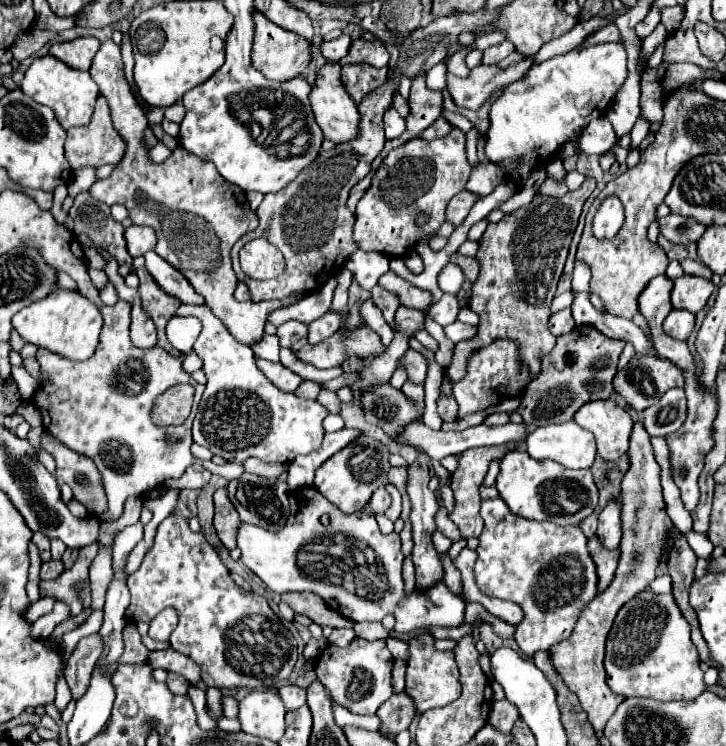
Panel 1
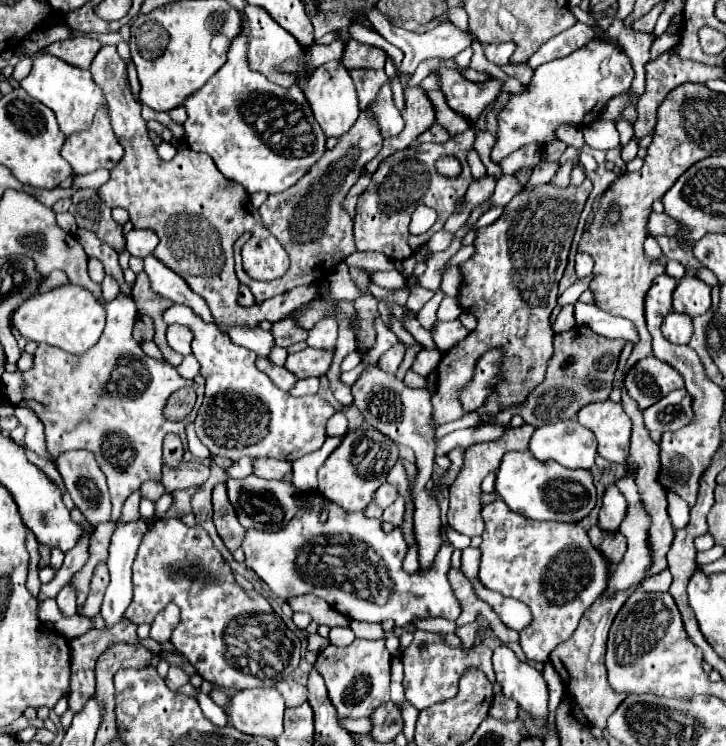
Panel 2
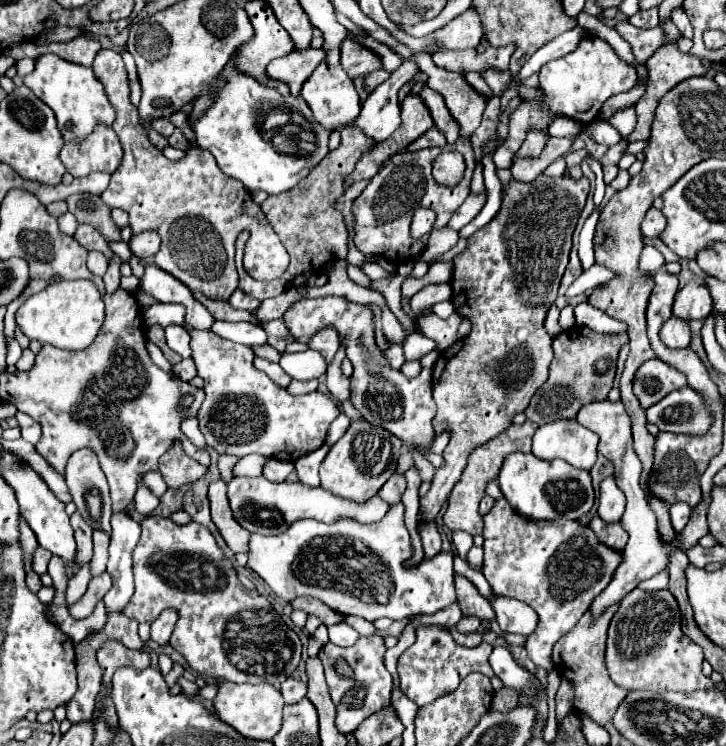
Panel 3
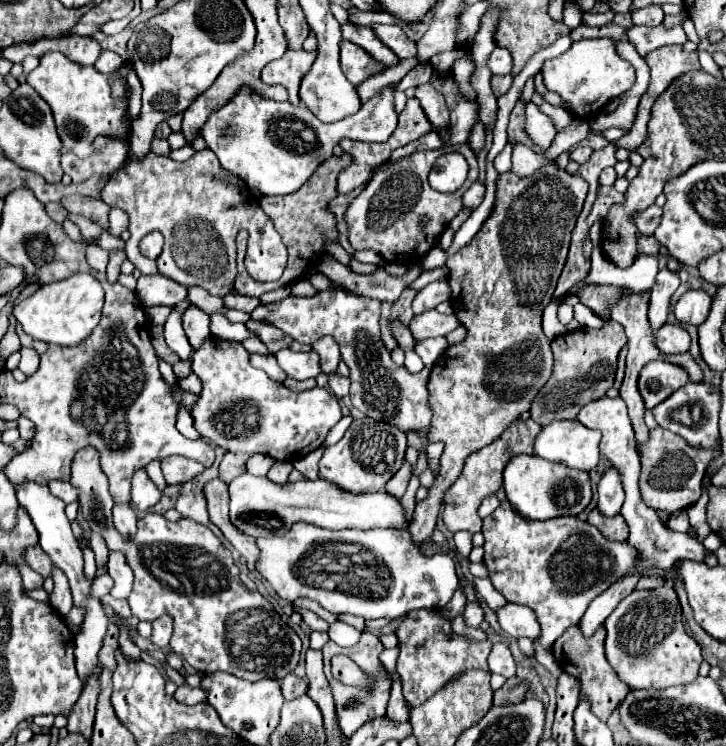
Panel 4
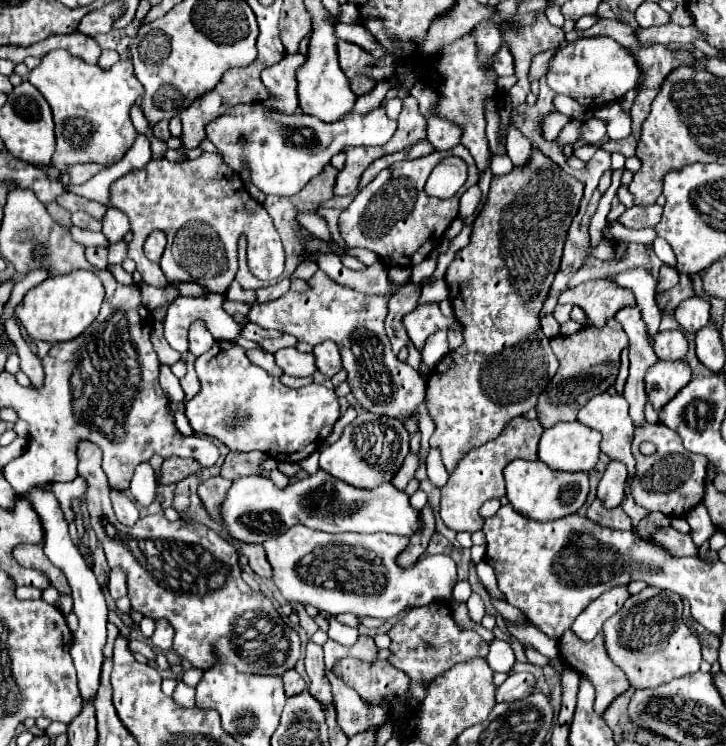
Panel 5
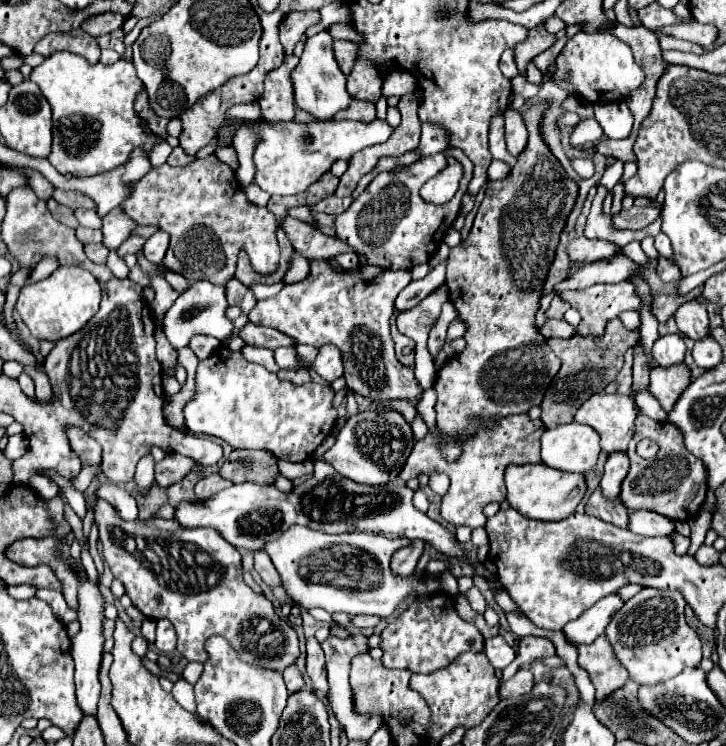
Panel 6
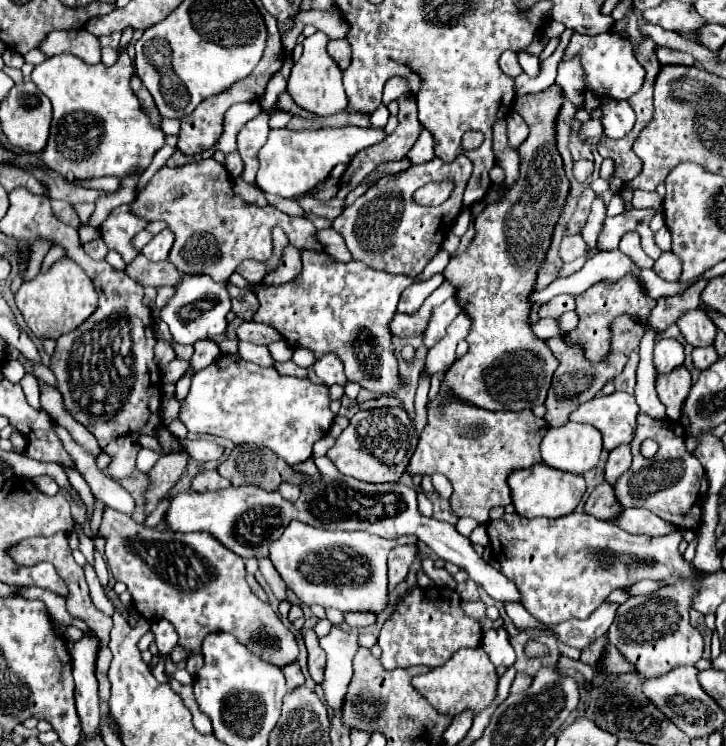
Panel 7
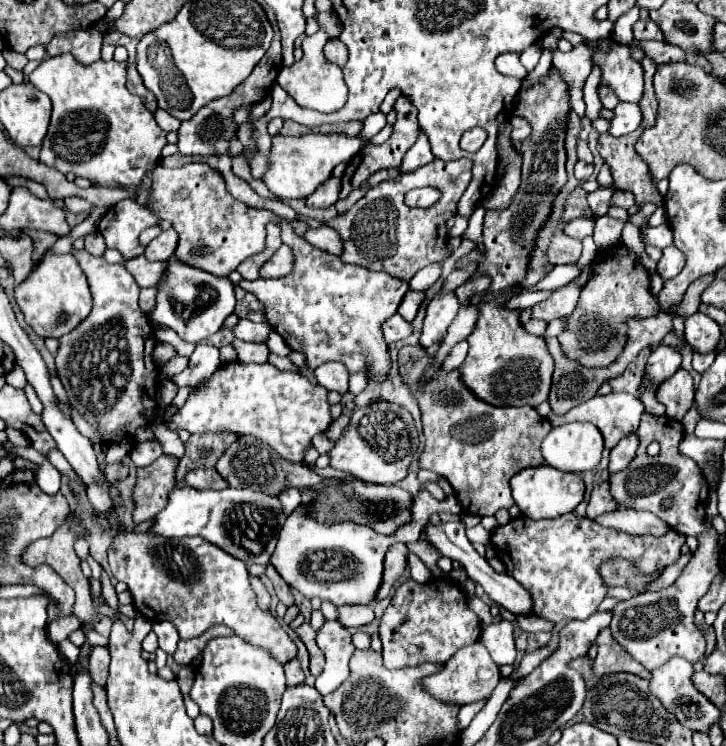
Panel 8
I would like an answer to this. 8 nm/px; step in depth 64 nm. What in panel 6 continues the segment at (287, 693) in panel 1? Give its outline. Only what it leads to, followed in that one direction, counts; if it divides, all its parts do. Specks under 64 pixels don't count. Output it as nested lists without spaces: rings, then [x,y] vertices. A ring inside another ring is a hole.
[[[296,664],[288,666],[288,668],[282,672],[282,676],[284,676],[286,688],[288,688],[290,694],[296,692],[296,690],[300,690],[300,688],[304,688],[304,678],[302,678],[302,674],[300,674],[300,670],[298,670]]]

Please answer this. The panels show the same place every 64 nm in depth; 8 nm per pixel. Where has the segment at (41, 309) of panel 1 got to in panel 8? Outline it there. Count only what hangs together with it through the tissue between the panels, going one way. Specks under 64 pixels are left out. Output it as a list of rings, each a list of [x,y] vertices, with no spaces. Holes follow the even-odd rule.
[[[48,250],[38,268],[34,268],[26,280],[16,286],[16,302],[28,322],[28,326],[42,338],[60,338],[72,332],[92,308],[92,296],[86,282],[86,276],[72,254],[54,254]],[[64,314],[64,322],[60,316]]]

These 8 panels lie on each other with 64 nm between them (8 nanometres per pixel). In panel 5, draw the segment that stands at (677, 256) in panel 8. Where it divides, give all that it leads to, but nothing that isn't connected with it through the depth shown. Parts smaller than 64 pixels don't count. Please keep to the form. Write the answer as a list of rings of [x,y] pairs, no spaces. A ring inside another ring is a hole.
[[[662,264],[660,266],[660,278],[658,278],[658,288],[660,290],[668,290],[668,288],[672,288],[672,286],[676,286],[678,284],[678,270],[676,268],[672,268],[672,266],[668,266],[668,264]]]

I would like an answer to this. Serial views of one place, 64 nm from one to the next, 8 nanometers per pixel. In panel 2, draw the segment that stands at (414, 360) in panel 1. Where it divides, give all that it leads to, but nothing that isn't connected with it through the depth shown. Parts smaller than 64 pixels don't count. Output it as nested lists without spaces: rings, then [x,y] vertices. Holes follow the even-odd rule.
[[[432,348],[432,350],[422,350],[418,356],[416,356],[416,360],[414,360],[414,364],[412,364],[412,370],[416,370],[418,374],[422,374],[422,376],[428,376],[434,368],[436,368],[436,364],[440,362],[440,352],[436,350],[436,348]]]

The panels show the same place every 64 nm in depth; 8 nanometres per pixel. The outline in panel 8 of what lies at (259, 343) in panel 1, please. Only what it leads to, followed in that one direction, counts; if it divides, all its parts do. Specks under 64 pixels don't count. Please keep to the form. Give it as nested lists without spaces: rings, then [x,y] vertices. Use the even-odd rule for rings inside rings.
[[[174,258],[168,260],[168,272],[164,272],[164,280],[160,280],[156,290],[156,308],[150,318],[158,324],[176,330],[180,338],[192,344],[198,344],[200,340],[206,340],[216,334],[236,306],[234,284],[230,282],[230,278],[210,276],[210,272],[204,272]]]

